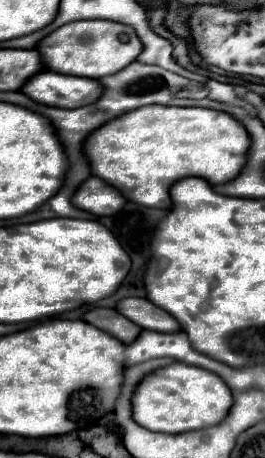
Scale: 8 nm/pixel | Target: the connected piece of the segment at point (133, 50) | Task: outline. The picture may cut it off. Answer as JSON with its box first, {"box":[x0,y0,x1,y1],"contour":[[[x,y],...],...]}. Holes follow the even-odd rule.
{"box":[35,21,143,79],"contour":[[[75,21],[49,33],[43,41],[39,41],[35,49],[43,57],[43,67],[49,71],[101,79],[107,73],[117,73],[119,69],[125,69],[131,61],[135,61],[143,45],[129,25],[113,21]],[[61,67],[71,67],[71,71],[65,71]]]}

